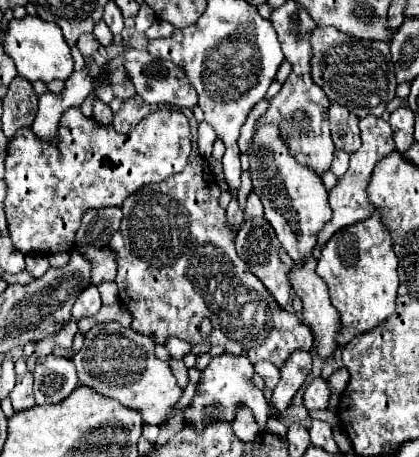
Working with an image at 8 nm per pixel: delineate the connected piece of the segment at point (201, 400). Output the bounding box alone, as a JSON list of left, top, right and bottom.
[183,353,269,431]

